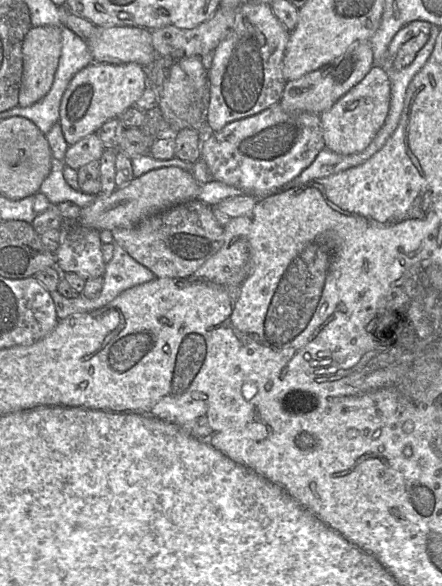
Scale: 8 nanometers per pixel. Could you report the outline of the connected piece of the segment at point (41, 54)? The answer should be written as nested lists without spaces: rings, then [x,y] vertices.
[[[57,26],[31,27],[22,44],[23,73],[18,107],[29,107],[50,91],[62,47]]]

